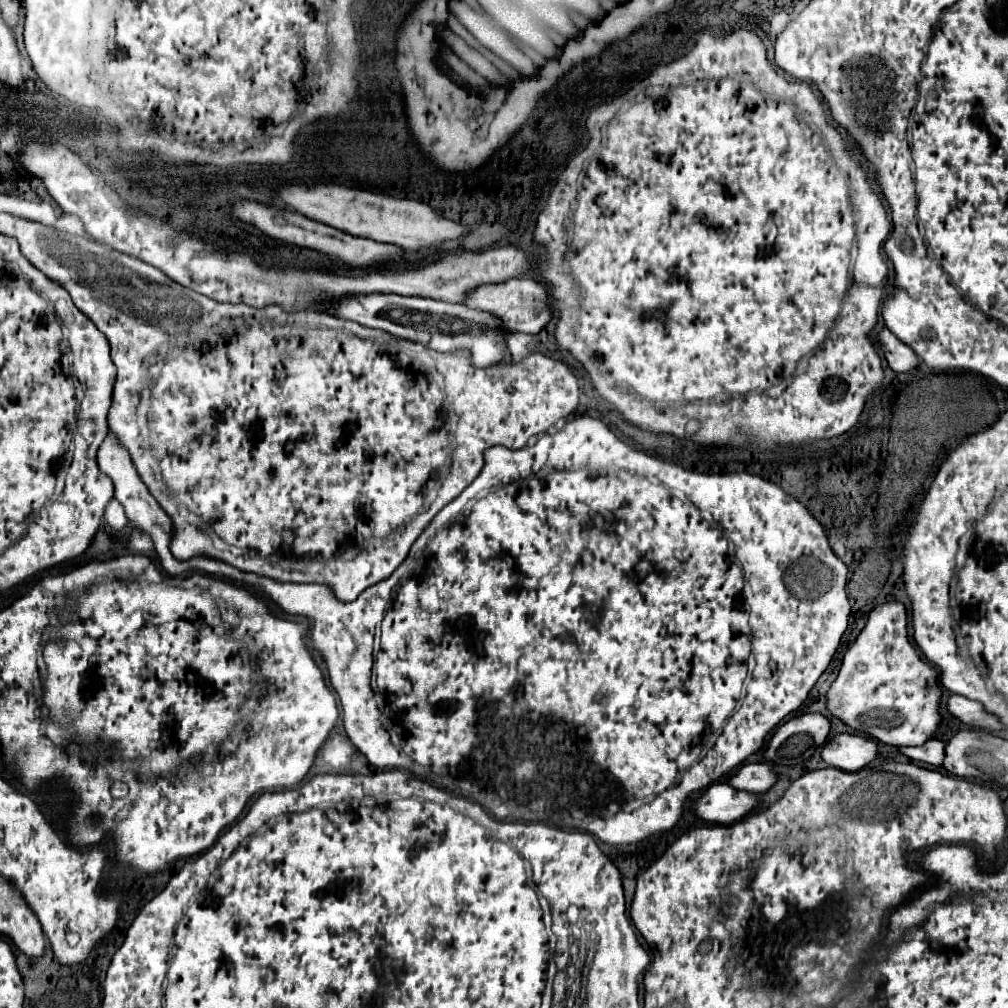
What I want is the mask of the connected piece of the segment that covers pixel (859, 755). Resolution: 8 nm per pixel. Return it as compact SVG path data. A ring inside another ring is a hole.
M842 733L828 739L822 745L820 755L830 767L844 769L844 771L858 771L876 759L878 747L876 741L866 739L862 735Z

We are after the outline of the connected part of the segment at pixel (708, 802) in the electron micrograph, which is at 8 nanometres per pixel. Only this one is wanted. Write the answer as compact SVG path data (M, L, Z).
M714 783L694 801L692 809L702 821L730 825L754 809L756 801L758 799L752 793L736 791L728 783Z

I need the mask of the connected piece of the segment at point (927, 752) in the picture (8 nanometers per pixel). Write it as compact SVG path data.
M930 739L924 745L900 747L900 753L904 753L906 757L910 757L912 761L940 767L942 765L942 759L944 759L944 743L938 741L938 739Z

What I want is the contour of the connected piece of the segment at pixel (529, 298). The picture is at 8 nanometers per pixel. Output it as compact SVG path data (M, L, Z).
M512 277L502 283L488 283L472 289L466 295L466 301L462 301L466 307L486 311L500 319L500 325L504 331L510 333L538 333L548 321L550 321L550 307L548 307L548 289L534 281L534 279L522 279Z

